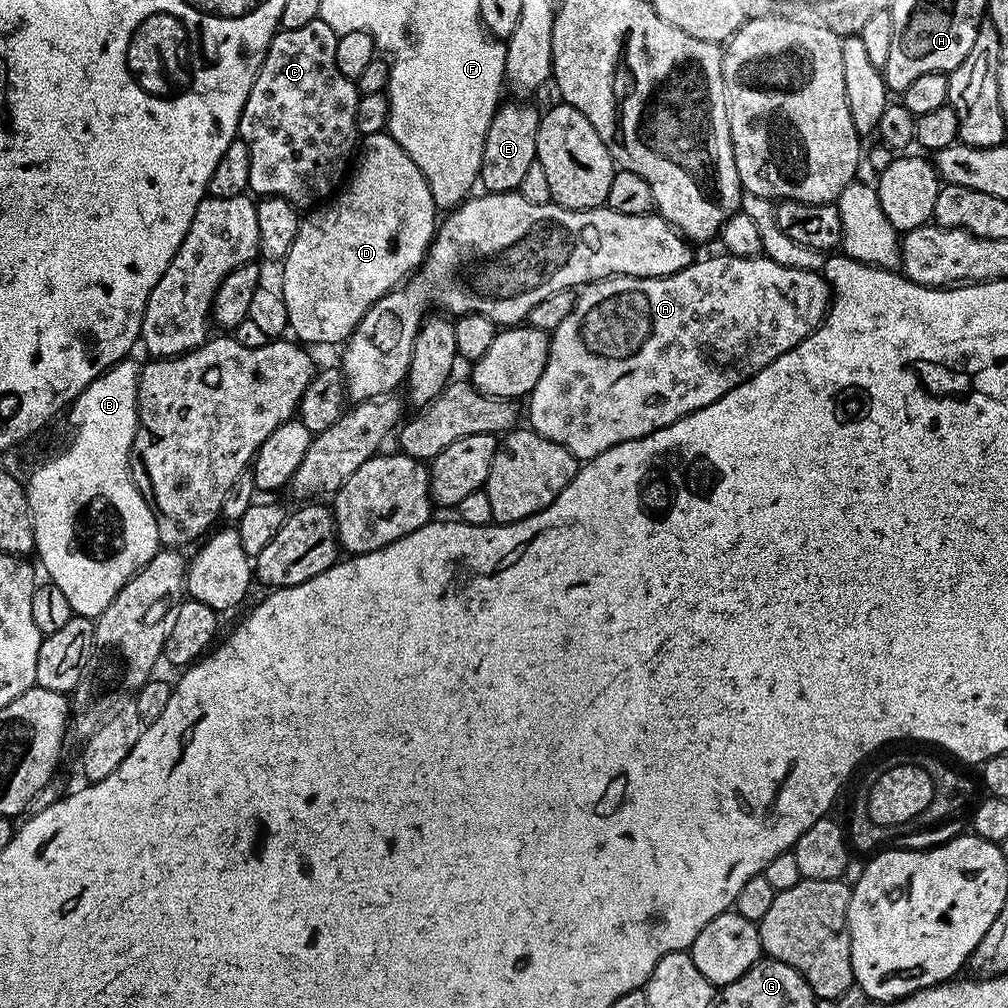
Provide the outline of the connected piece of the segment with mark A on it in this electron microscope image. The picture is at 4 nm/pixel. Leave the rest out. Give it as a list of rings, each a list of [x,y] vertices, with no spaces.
[[[761,254],[742,258],[741,256],[712,256],[709,260],[697,259],[669,276],[608,276],[605,280],[596,280],[593,284],[585,284],[576,292],[576,301],[562,321],[562,326],[550,333],[546,370],[542,370],[542,378],[538,378],[538,386],[534,386],[531,396],[527,397],[528,420],[533,432],[550,442],[558,442],[577,461],[587,462],[598,454],[618,446],[622,442],[641,440],[659,428],[670,426],[686,414],[698,410],[702,406],[710,406],[722,394],[734,390],[742,382],[746,382],[758,370],[770,366],[774,358],[794,350],[812,332],[816,331],[828,314],[830,303],[830,285],[820,272],[810,270],[794,270],[790,266],[778,266],[778,262],[769,260]]]

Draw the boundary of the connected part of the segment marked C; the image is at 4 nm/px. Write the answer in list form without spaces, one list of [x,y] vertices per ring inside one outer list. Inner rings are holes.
[[[319,19],[299,30],[277,31],[270,42],[262,66],[250,86],[238,133],[239,139],[245,140],[250,150],[248,187],[257,197],[280,196],[295,204],[297,209],[308,210],[327,201],[341,187],[349,171],[358,144],[356,111],[361,95],[354,81],[338,70],[336,37],[336,32]]]

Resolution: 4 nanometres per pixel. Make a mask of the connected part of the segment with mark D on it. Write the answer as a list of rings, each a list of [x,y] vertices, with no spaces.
[[[387,131],[363,137],[358,148],[358,159],[355,161],[346,183],[331,197],[328,206],[328,209],[324,209],[324,206],[317,207],[301,219],[298,226],[298,238],[294,238],[294,246],[290,246],[286,258],[282,262],[284,273],[280,276],[280,284],[278,283],[278,291],[284,295],[286,302],[286,314],[291,335],[304,346],[313,346],[312,344],[343,345],[366,314],[366,310],[370,310],[370,306],[374,306],[374,302],[378,302],[378,298],[382,298],[387,292],[391,292],[393,288],[403,284],[424,263],[424,256],[428,253],[428,247],[432,245],[432,237],[435,236],[438,227],[438,209],[422,170],[418,170],[418,166],[414,166],[410,154],[406,154],[406,150],[402,150],[402,146],[398,146],[398,142],[394,142],[394,138],[389,136]]]

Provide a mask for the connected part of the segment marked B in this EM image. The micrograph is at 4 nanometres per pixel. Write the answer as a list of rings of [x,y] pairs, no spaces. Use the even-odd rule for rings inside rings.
[[[125,358],[94,378],[94,382],[90,382],[90,386],[86,386],[86,390],[67,409],[72,437],[64,452],[46,461],[41,468],[34,469],[32,477],[26,480],[36,543],[34,552],[40,555],[39,567],[44,567],[50,583],[66,594],[77,616],[95,618],[102,615],[106,606],[114,602],[118,590],[122,590],[134,573],[142,570],[142,566],[146,566],[146,562],[150,562],[150,558],[154,558],[154,554],[162,548],[158,522],[146,498],[132,481],[132,468],[128,464],[138,424],[136,395],[140,370],[139,363]]]

